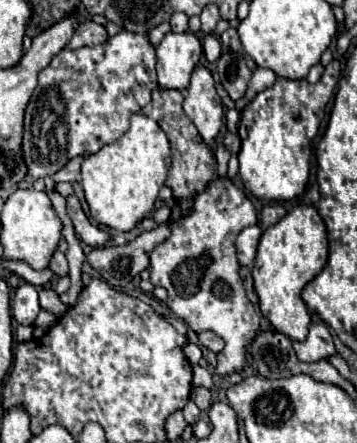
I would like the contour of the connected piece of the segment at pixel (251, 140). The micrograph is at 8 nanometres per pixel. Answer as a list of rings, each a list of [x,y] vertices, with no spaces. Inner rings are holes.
[[[333,60],[321,80],[317,84],[309,84],[307,80],[285,80],[279,78],[271,88],[259,92],[247,108],[241,112],[239,120],[239,138],[241,138],[241,150],[239,150],[239,176],[243,180],[243,186],[247,192],[251,192],[255,198],[261,200],[293,200],[305,192],[310,173],[311,142],[319,132],[319,124],[325,116],[325,108],[329,100],[335,94],[335,86],[341,74],[339,60]]]

